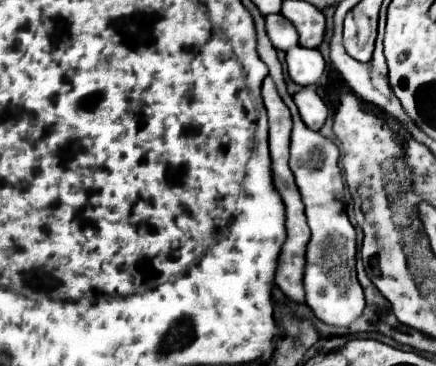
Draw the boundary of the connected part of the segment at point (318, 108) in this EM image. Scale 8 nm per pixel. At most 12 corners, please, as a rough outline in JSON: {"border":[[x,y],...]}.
{"border":[[313,87],[295,97],[301,119],[319,131],[327,119],[327,105]]}

